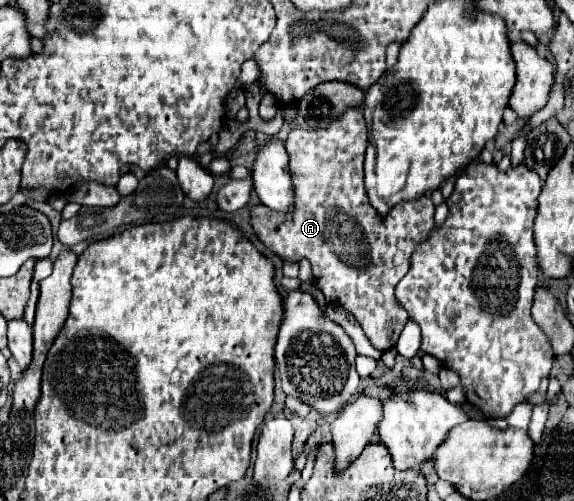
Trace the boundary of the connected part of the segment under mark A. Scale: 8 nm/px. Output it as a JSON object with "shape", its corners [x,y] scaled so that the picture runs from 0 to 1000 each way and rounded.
{"shape":[[[606,218],[568,257],[509,257],[498,277],[498,301],[505,309],[505,349],[516,381],[512,421],[495,429],[460,409],[449,409],[439,413],[439,449],[446,457],[446,469],[495,521],[512,525],[533,513],[544,529],[547,557],[568,589],[568,597],[575,605],[592,605],[599,617],[606,617],[631,649],[645,685],[662,701],[676,701],[690,689],[704,649],[714,637],[707,617],[697,605],[690,605],[686,573],[711,545],[714,509],[721,493],[732,481],[739,481],[756,453],[756,405],[746,389],[732,389],[718,401],[697,401],[672,429],[655,425],[655,417],[641,401],[634,369],[631,321],[638,285],[641,257],[634,246],[631,218]]]}

